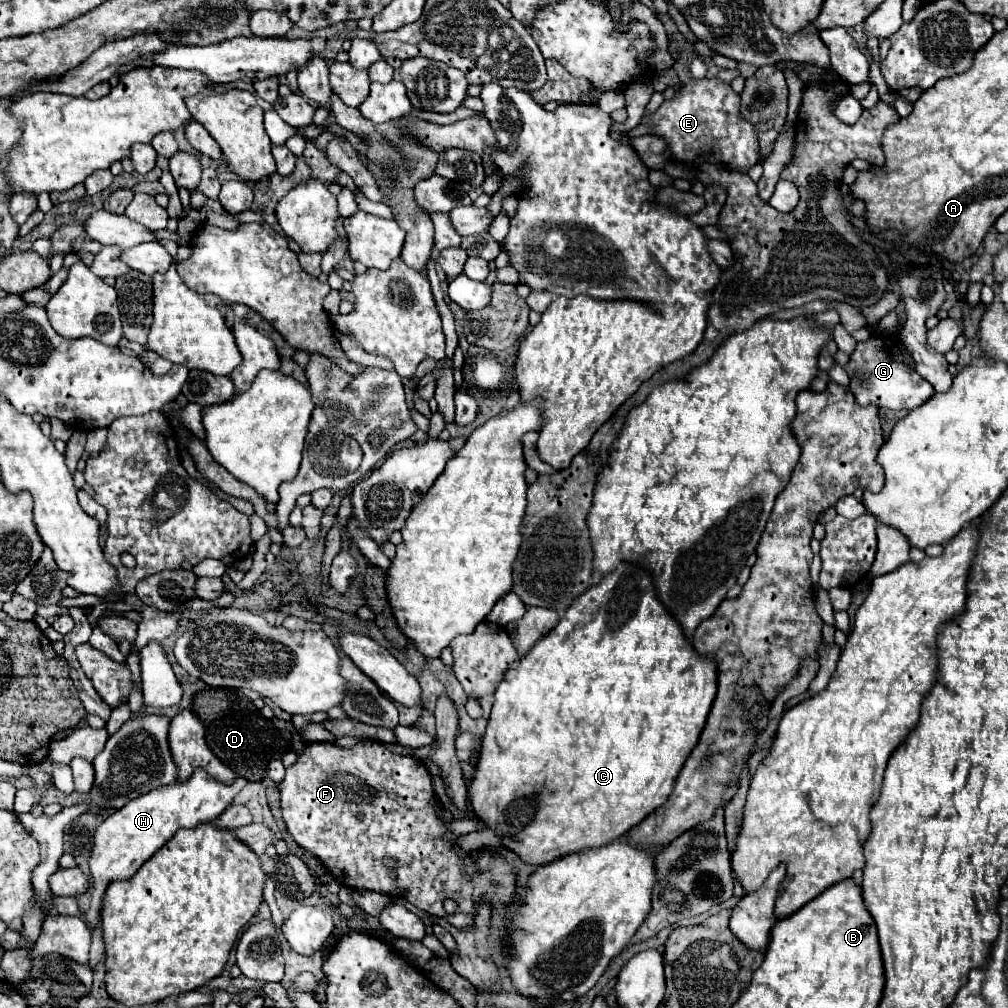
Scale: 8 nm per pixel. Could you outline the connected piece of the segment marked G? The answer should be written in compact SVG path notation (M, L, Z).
M895 334L887 338L873 336L871 340L857 344L845 366L845 372L851 378L849 390L855 394L855 400L861 406L873 404L877 408L889 410L915 410L935 394L933 386L927 380L923 380L917 372L905 366L905 354L907 348L899 342Z

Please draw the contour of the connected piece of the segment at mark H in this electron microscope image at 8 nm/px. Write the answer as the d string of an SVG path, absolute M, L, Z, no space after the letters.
M197 768L189 780L159 786L135 798L133 802L127 802L123 808L113 812L105 822L101 822L95 830L95 846L89 858L93 888L77 896L79 906L83 906L85 922L91 928L97 926L101 898L105 896L105 890L113 880L129 880L169 838L173 838L173 834L179 828L195 828L203 822L217 820L245 784L247 782L243 778L237 778L231 784L223 784L215 780L211 774L207 774L203 768Z

